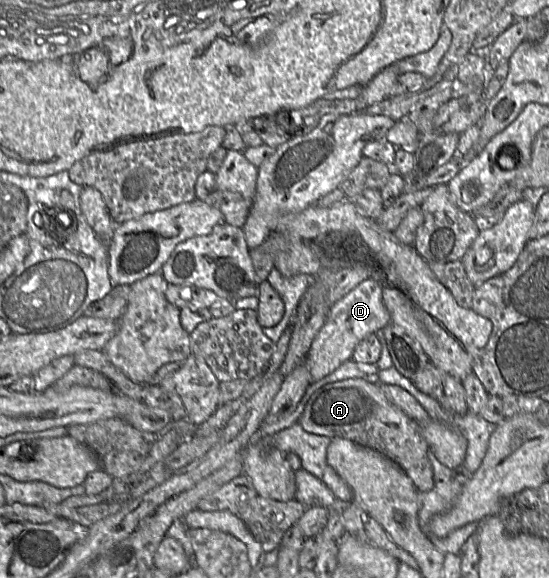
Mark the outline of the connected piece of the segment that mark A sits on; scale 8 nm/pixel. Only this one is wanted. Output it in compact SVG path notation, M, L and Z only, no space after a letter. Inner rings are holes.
M349 378L328 383L313 393L297 423L306 432L349 439L384 454L406 472L419 493L434 487L433 469L427 455L429 445L421 425L388 400L379 382Z

